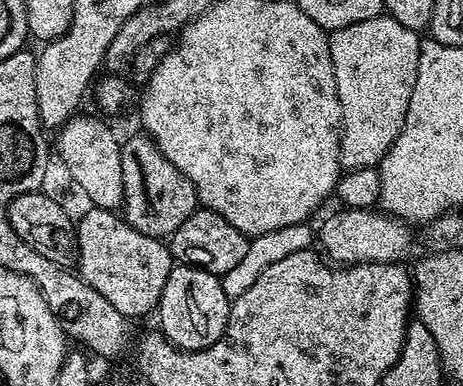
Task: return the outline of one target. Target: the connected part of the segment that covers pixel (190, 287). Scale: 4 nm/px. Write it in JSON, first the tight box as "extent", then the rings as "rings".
{"extent":[155,264,230,350],"rings":[[[177,264],[167,276],[167,284],[163,284],[163,296],[155,314],[161,317],[159,330],[167,341],[180,350],[202,350],[223,336],[230,305],[218,275],[198,266]]]}

